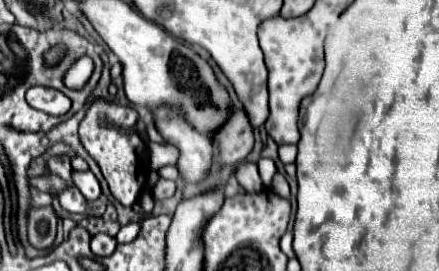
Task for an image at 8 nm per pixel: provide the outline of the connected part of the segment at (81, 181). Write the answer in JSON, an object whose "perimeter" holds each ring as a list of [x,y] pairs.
{"perimeter":[[[74,171],[72,173],[74,177],[74,185],[80,189],[80,193],[88,199],[88,201],[96,201],[100,197],[100,185],[98,185],[98,179],[94,177],[92,171],[84,171],[84,173],[78,173]]]}

